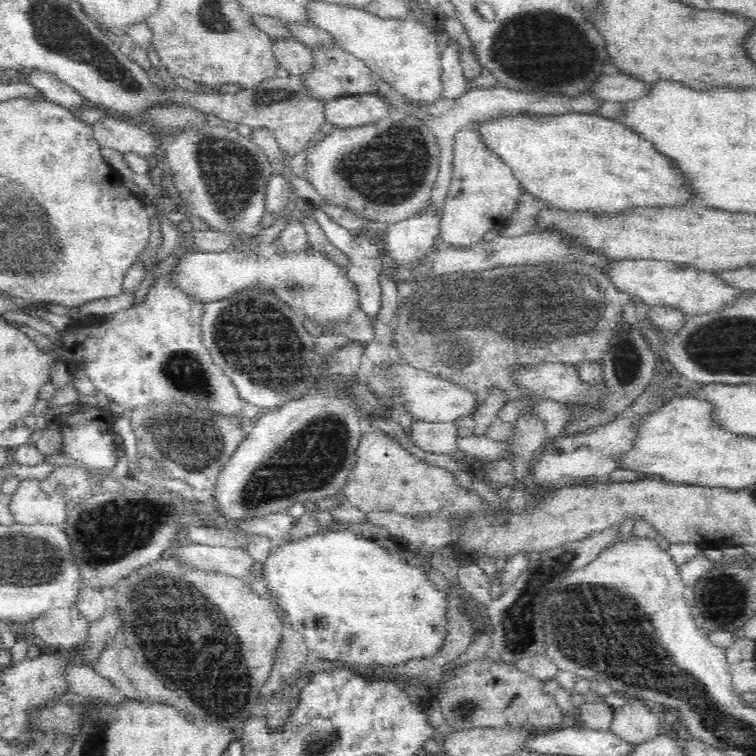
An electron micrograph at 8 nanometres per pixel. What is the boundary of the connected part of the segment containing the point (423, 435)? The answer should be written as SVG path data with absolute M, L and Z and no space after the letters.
M416 421L413 424L411 440L426 451L436 455L459 457L458 425L456 423L431 423Z

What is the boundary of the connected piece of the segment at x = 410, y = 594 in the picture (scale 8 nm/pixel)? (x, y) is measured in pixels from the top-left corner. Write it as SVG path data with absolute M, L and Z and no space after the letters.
M330 529L326 533L320 533L313 536L306 536L305 538L300 538L300 540L292 540L292 542L286 542L286 544L282 544L282 546L276 545L276 548L270 548L272 552L268 554L268 560L266 562L262 562L264 566L262 568L255 568L254 572L256 575L256 570L258 572L262 572L260 576L260 582L264 582L264 588L266 588L266 592L270 594L270 598L276 598L276 600L280 600L278 604L281 608L284 608L286 612L288 612L288 620L290 620L290 629L295 631L297 634L301 634L305 645L307 646L307 650L312 658L322 659L322 660L331 660L333 662L349 662L351 665L355 664L402 664L402 662L408 662L408 660L426 658L433 654L436 654L440 648L442 648L442 644L444 644L444 638L446 638L446 608L448 604L446 604L446 594L444 592L440 592L440 590L436 590L434 588L434 584L430 581L430 577L426 576L426 573L420 569L420 567L414 567L408 565L406 561L402 560L398 555L394 555L394 553L388 553L388 551L384 550L384 547L381 547L377 542L371 541L370 539L364 539L363 537L357 536L357 534L351 533L350 531L340 531L335 529Z

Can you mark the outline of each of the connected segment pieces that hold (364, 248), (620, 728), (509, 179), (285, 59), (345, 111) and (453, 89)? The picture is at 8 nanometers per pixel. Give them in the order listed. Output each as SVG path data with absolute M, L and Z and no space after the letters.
M319 208L313 209L312 213L315 215L316 221L329 238L330 242L350 258L350 265L347 266L350 280L358 287L361 310L364 318L368 318L370 323L372 323L372 328L375 329L379 312L382 309L382 289L380 289L378 274L380 274L380 264L386 262L383 247L378 245L378 243L374 243L372 239L362 237L362 235L352 235L348 229L334 223L334 221Z
M626 704L614 709L614 720L609 729L632 745L644 744L665 733L664 722L640 704Z
M466 126L455 134L453 177L441 216L441 237L454 249L466 250L473 247L488 230L501 228L514 214L516 200L524 189L513 176L513 170L487 148L479 127Z
M297 40L276 42L274 57L292 76L306 78L315 69L316 57L313 50Z
M366 93L329 101L326 105L326 121L336 127L335 131L321 136L307 155L307 162L311 166L307 170L307 180L318 194L322 194L334 206L390 225L415 217L427 209L438 178L441 148L437 136L422 120L412 116L398 117L384 96Z
M450 40L441 52L443 98L455 99L467 91L467 78L460 62L464 47Z

